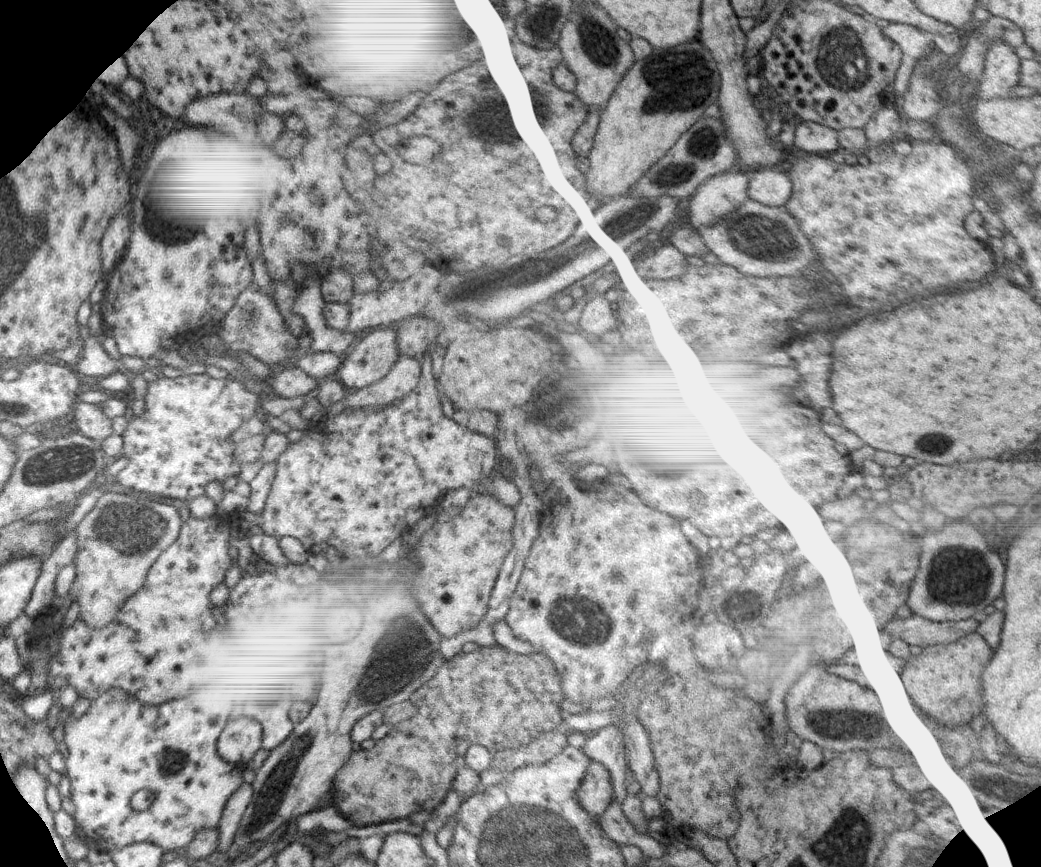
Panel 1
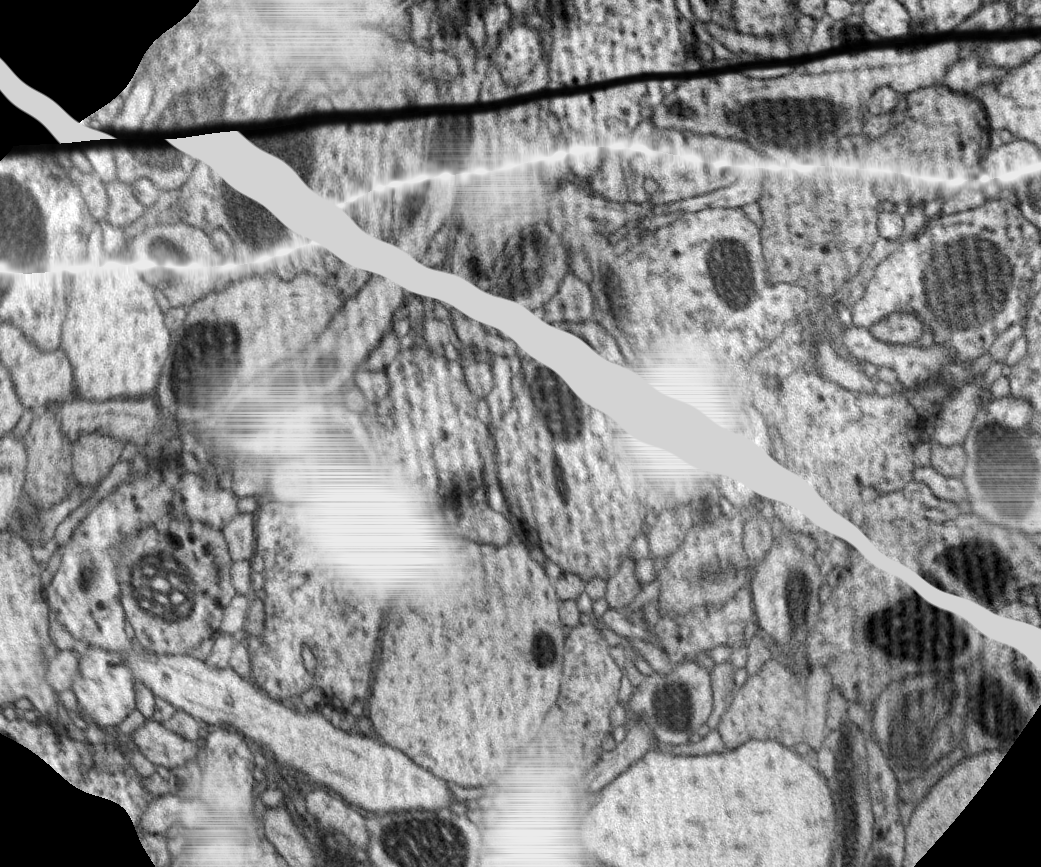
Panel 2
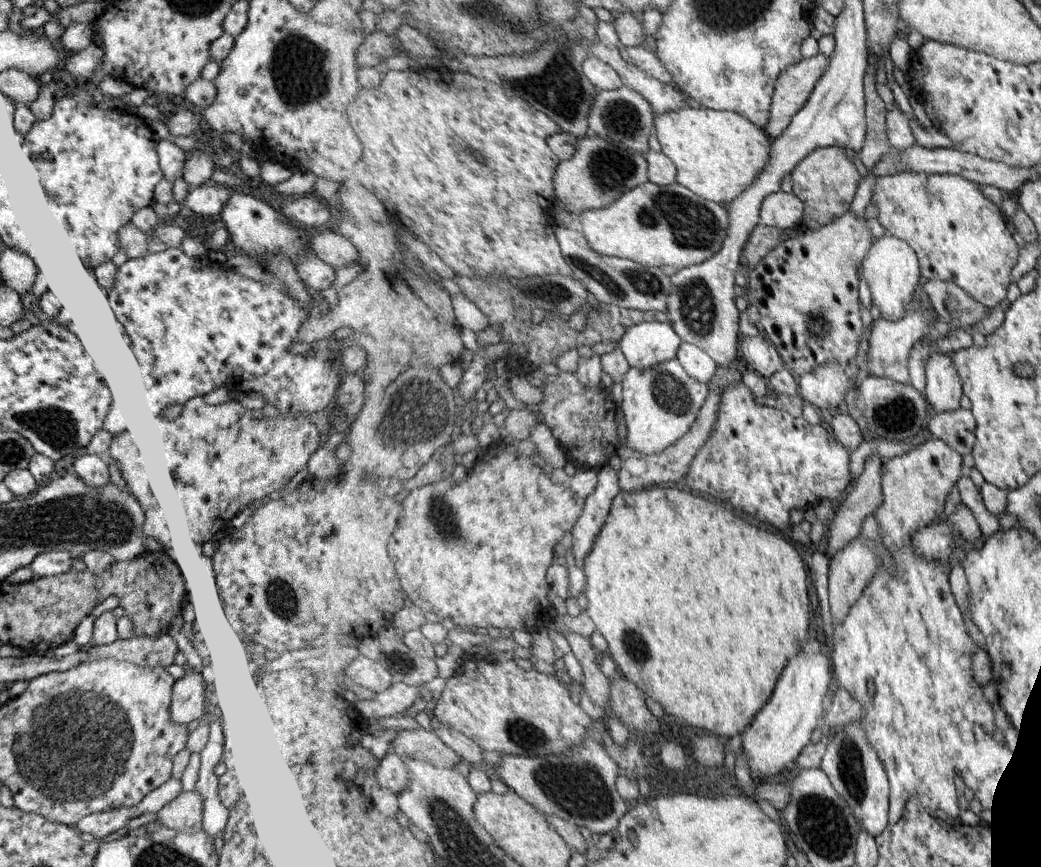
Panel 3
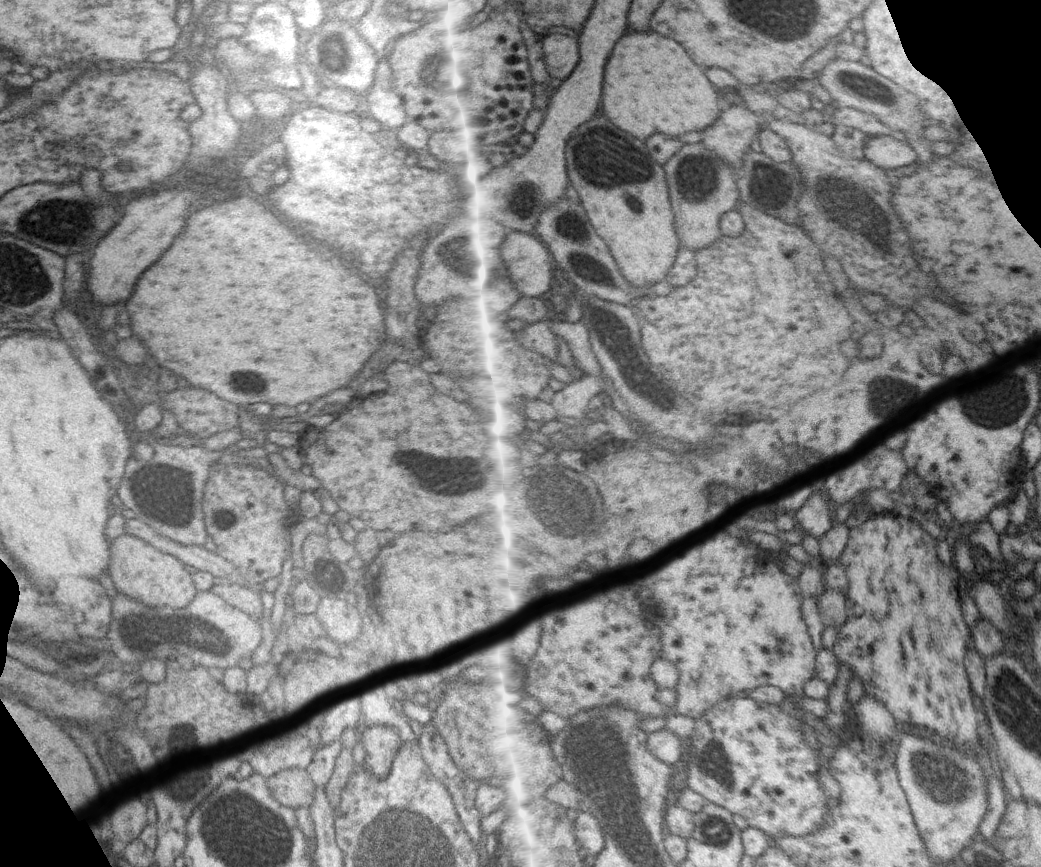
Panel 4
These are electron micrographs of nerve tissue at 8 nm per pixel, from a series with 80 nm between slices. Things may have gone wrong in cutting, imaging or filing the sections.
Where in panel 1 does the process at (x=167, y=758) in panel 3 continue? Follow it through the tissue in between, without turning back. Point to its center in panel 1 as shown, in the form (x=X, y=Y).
(x=526, y=855)

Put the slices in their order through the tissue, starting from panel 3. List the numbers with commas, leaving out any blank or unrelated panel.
3, 4, 1, 2

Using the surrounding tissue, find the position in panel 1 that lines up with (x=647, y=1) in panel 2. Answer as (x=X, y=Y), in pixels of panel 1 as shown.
(x=290, y=503)

